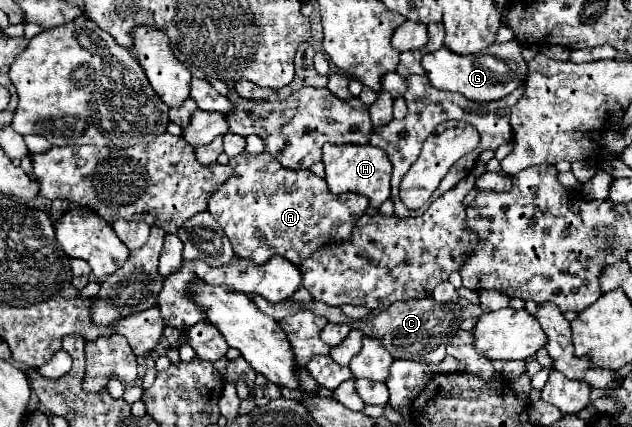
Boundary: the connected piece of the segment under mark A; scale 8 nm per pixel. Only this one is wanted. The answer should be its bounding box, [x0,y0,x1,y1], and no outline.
[207,152,369,264]

